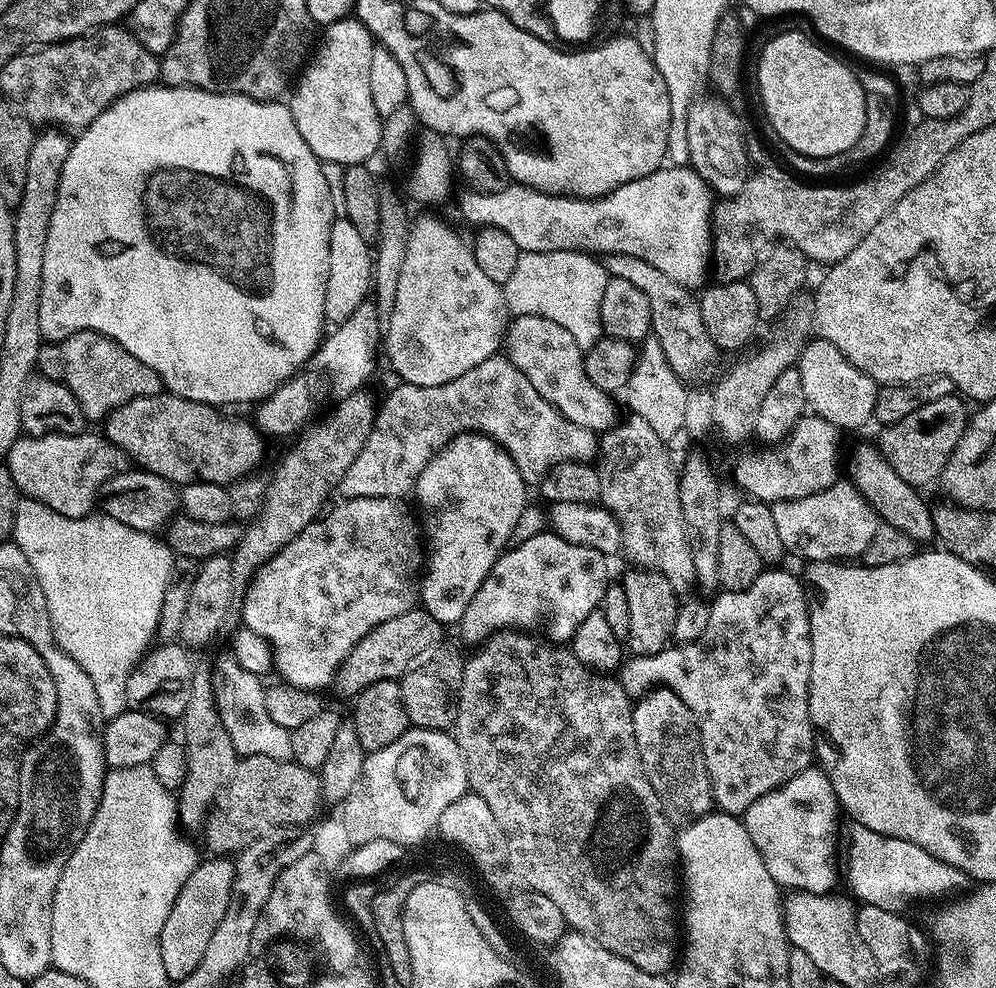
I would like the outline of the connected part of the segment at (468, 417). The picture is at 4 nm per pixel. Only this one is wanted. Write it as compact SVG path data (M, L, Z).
M497 354L486 358L486 362L474 366L474 370L466 370L462 378L454 378L454 382L446 382L442 386L414 386L403 382L397 385L379 405L370 438L366 446L362 446L362 454L354 458L350 470L342 478L339 491L345 492L345 497L404 498L407 492L409 495L415 489L417 478L437 452L465 433L495 440L507 452L528 486L539 485L545 474L562 462L588 462L593 459L593 432L582 426L574 426L574 422L567 420L554 405L546 402L546 398L542 398L542 394L538 394L538 390L526 382L526 376L508 361L507 355Z

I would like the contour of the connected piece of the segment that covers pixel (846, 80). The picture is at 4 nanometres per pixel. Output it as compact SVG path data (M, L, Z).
M803 31L778 35L760 54L757 78L760 91L758 104L764 107L763 119L778 132L781 145L823 161L827 156L851 153L852 147L867 129L869 110L866 106L866 88L860 85L859 78L838 57L831 56L823 43L820 44L815 44Z

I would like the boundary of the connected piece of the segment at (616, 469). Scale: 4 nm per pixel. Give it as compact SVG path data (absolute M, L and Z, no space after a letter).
M629 415L629 420L617 423L616 427L608 429L599 437L598 440L598 460L600 456L600 464L598 463L598 471L600 474L600 499L599 503L605 508L609 508L614 514L614 518L620 527L620 543L622 545L623 555L628 555L635 567L643 568L649 572L660 573L670 582L673 590L678 596L689 595L696 584L696 575L694 574L694 562L692 556L692 548L689 546L688 531L685 529L685 518L682 515L682 500L680 492L680 478L677 465L674 466L672 458L667 450L667 443L654 434L654 429L649 423L644 422L642 418L636 415Z

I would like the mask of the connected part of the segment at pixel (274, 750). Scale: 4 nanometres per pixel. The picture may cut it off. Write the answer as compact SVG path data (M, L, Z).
M230 654L222 657L217 662L216 668L218 674L216 673L213 681L216 708L237 755L275 758L278 761L292 759L291 731L272 721L270 714L267 713L263 679L244 670Z

